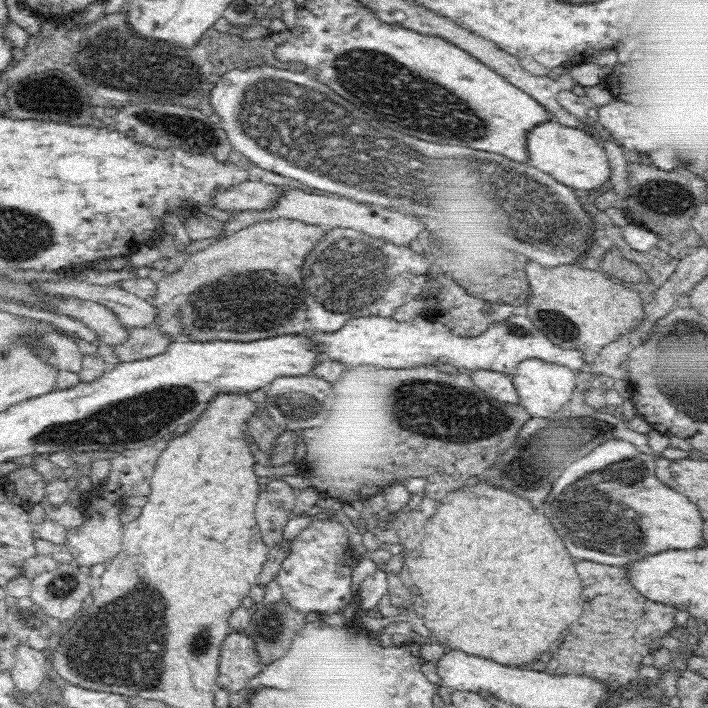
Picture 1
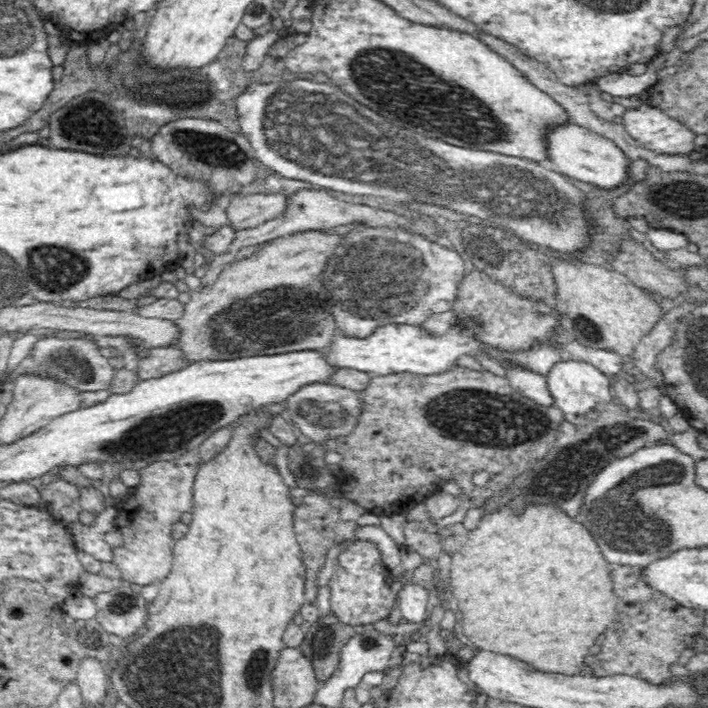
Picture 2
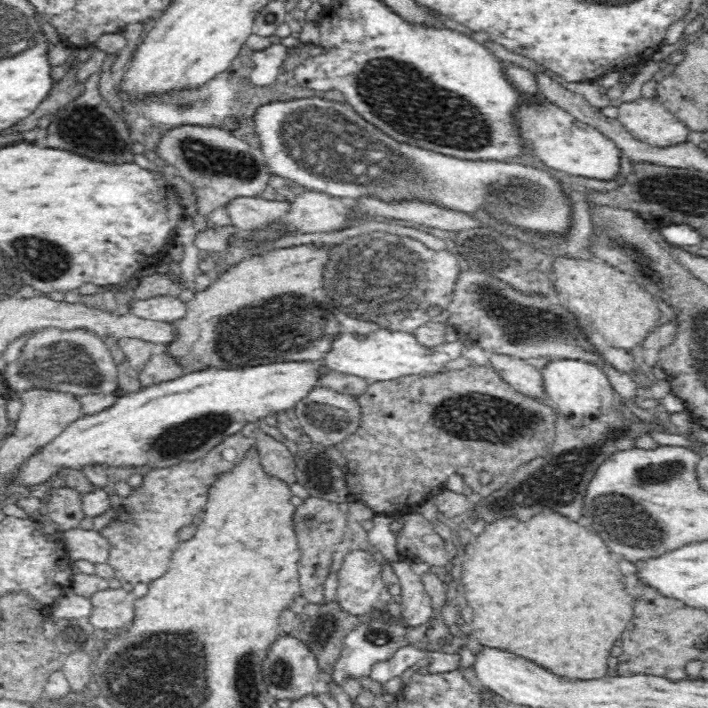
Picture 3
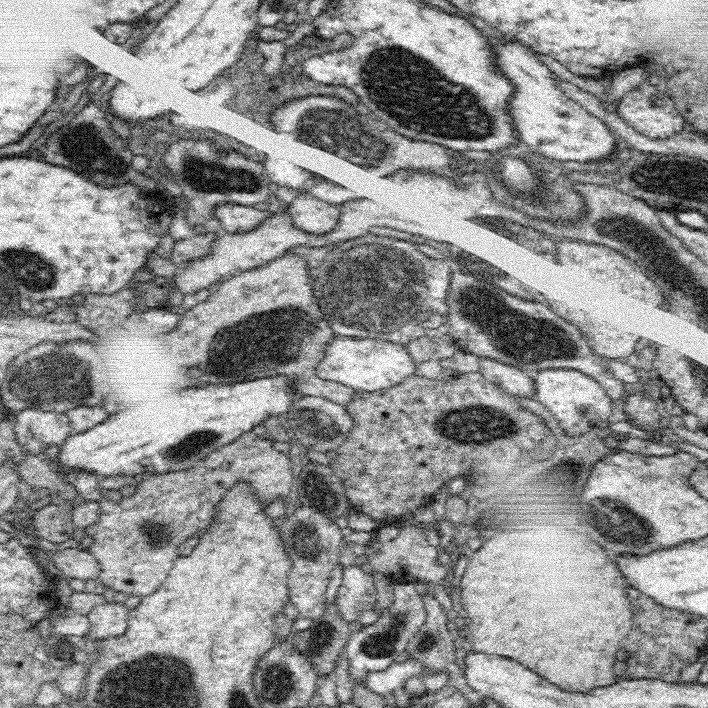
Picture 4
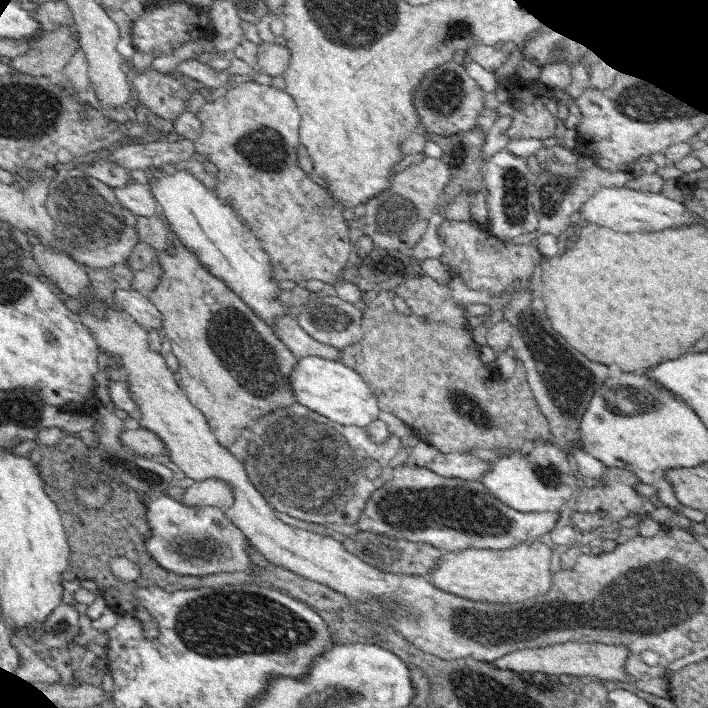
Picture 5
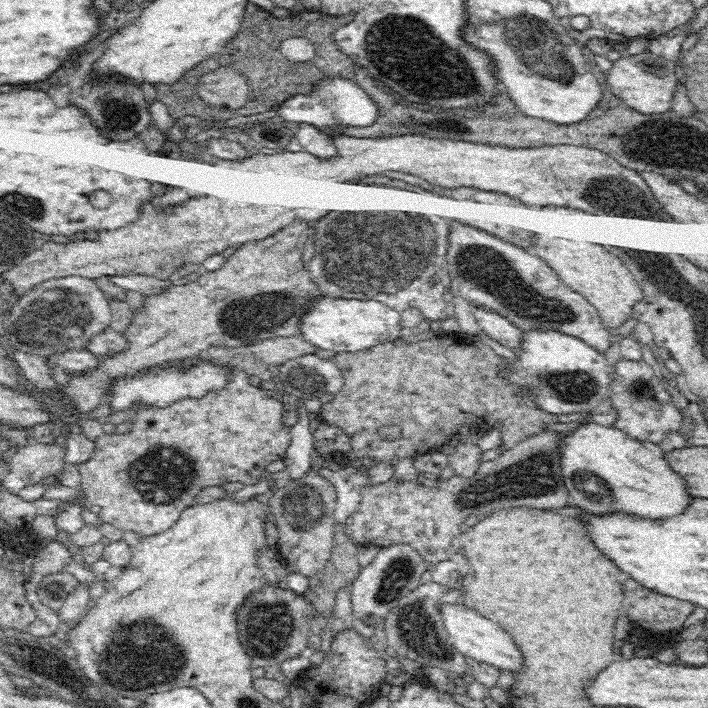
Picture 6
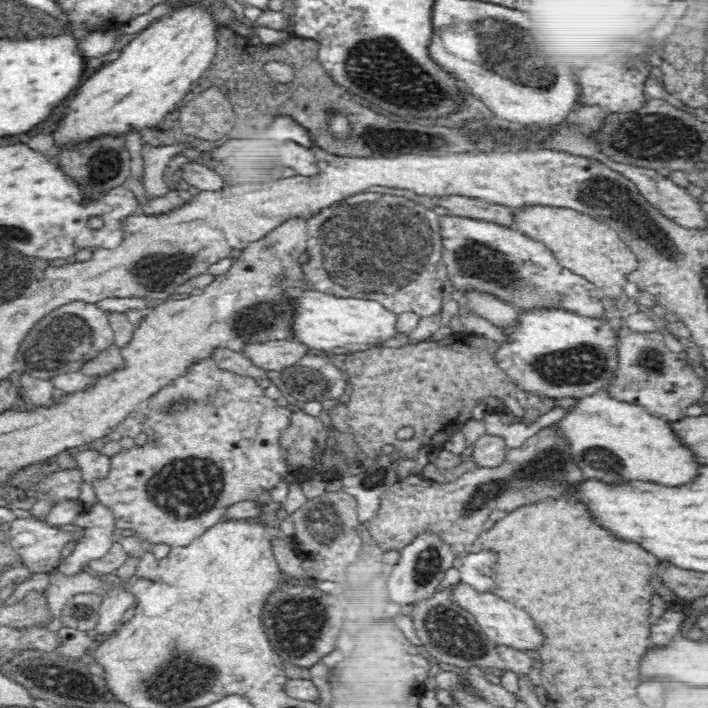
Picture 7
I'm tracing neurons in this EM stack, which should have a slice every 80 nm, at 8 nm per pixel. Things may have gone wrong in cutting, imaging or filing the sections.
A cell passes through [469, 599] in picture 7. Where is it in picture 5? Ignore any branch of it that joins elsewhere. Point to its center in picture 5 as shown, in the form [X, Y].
[624, 209]

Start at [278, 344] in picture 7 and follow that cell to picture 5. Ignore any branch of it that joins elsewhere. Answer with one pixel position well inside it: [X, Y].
[303, 344]

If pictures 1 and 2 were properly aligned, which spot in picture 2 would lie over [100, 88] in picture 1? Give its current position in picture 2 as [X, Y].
[129, 107]

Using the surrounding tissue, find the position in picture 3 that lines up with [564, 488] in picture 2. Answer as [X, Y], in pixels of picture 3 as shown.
[566, 487]

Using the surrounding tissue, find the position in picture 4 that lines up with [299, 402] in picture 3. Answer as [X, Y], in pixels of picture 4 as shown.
[294, 412]

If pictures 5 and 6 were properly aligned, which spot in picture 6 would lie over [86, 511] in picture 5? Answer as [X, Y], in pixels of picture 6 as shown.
[228, 70]

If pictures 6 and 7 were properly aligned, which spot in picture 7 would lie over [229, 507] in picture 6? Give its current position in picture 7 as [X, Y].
[248, 520]

